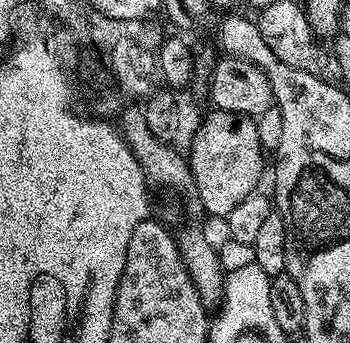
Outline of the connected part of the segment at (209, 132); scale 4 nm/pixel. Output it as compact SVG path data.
M219 110L209 111L209 116L200 124L200 129L192 136L192 149L186 152L188 168L192 172L192 180L196 184L195 199L212 216L227 217L243 199L255 193L260 187L260 175L264 172L266 151L259 141L258 126L251 116L239 116L233 112Z

